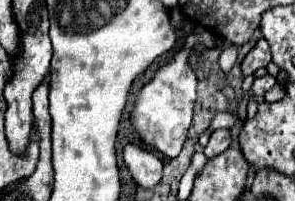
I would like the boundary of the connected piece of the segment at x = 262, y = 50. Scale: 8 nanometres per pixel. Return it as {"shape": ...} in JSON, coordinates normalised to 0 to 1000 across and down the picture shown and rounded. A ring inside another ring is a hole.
{"shape":[[[885,189],[885,199],[864,219],[864,239],[831,279],[831,299],[824,299],[824,318],[817,318],[817,348],[824,348],[831,378],[844,378],[844,368],[858,368],[864,348],[898,338],[912,308],[919,308],[912,219],[905,219],[898,189]]]}

